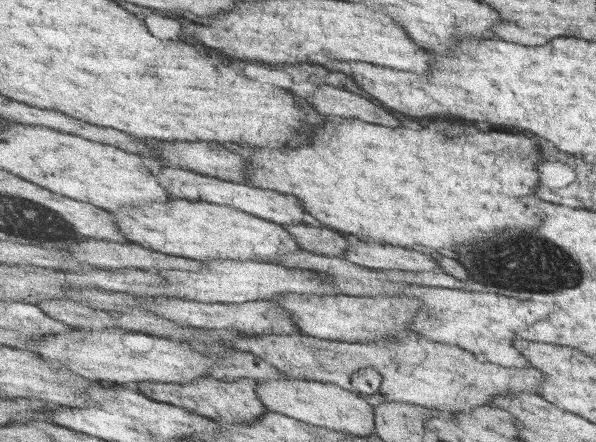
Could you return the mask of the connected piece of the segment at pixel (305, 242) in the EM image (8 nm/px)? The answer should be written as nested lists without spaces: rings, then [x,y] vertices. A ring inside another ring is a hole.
[[[314,222],[281,226],[284,226],[296,238],[296,242],[300,244],[300,249],[303,251],[343,258],[350,247],[348,238],[344,238],[340,231]]]

